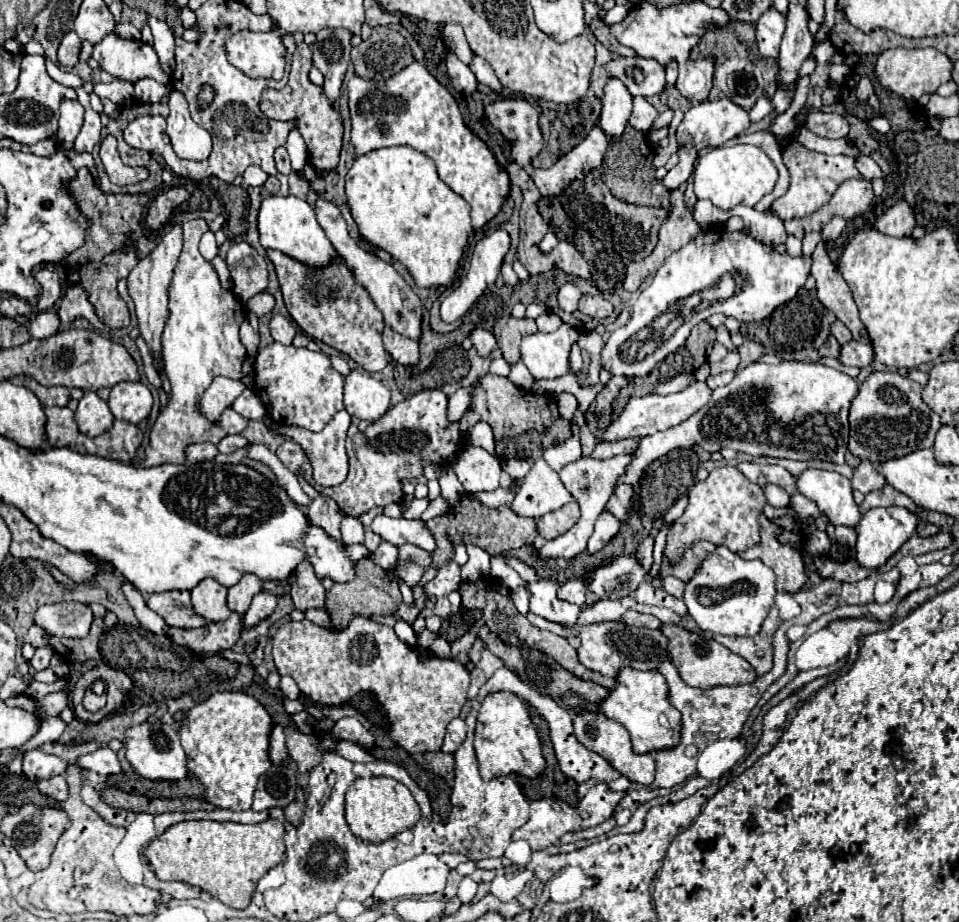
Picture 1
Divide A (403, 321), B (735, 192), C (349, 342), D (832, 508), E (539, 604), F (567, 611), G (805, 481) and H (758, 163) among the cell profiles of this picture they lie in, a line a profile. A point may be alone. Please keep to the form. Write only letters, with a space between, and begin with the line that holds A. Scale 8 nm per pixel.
A
B H
C
D G
E F

